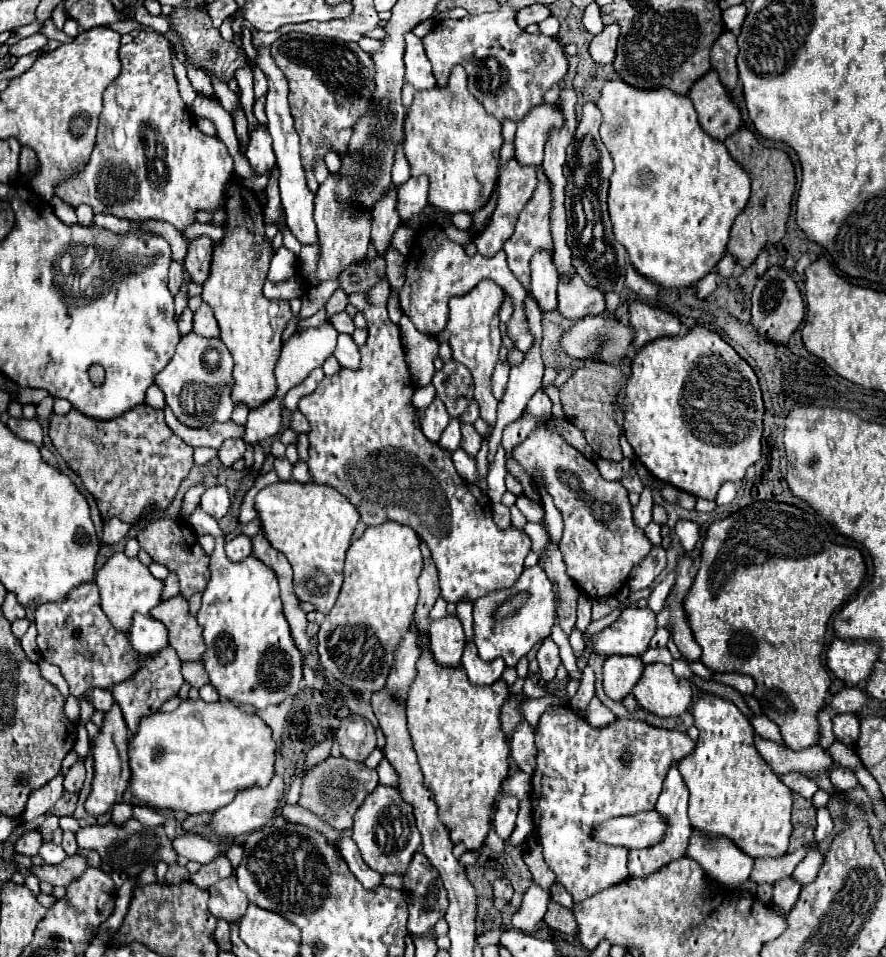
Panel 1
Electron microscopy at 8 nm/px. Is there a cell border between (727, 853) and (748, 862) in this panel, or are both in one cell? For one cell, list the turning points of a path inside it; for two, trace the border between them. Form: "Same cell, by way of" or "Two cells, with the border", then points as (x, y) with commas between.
Same cell, by way of (738, 860)

